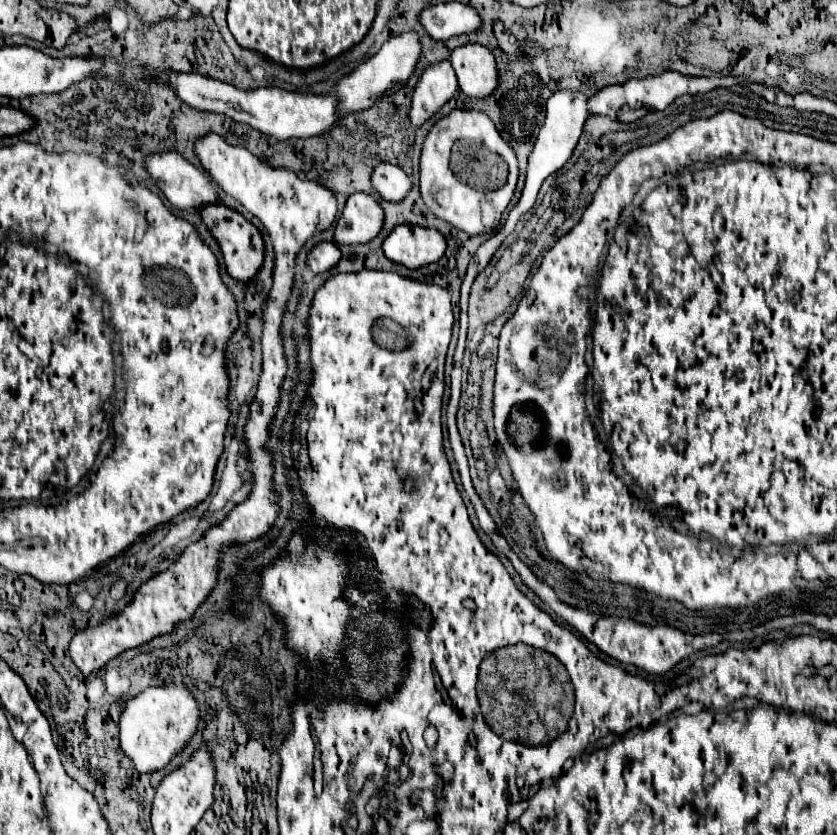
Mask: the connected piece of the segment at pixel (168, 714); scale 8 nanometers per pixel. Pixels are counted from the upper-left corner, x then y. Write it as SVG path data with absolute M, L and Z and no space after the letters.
M174 683L162 687L148 687L142 693L138 693L134 699L128 699L124 707L118 719L118 741L120 741L120 749L134 763L138 773L154 773L164 769L170 763L170 759L190 743L200 721L200 707L196 697L184 685L174 685Z

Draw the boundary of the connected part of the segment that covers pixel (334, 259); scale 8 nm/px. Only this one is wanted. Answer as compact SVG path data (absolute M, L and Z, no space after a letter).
M320 243L308 255L308 267L312 273L324 273L338 265L342 259L340 247L336 243Z

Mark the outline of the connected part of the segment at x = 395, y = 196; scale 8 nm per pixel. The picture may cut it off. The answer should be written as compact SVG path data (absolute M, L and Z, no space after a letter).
M380 163L372 173L372 185L380 199L384 201L402 201L412 189L410 177L392 163Z

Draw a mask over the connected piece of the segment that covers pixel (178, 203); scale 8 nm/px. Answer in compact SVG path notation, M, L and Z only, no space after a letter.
M176 151L150 155L150 157L146 157L146 165L148 165L152 179L162 189L162 193L166 195L166 199L170 201L172 207L202 209L204 205L218 205L220 203L218 191L216 191L216 187L212 187L210 179L198 167L194 167L190 161L186 161L182 155L178 155Z

